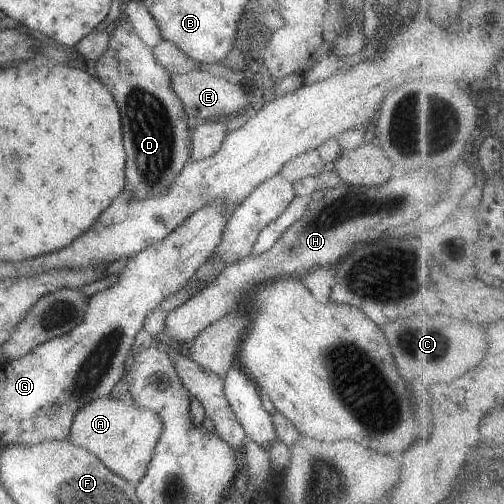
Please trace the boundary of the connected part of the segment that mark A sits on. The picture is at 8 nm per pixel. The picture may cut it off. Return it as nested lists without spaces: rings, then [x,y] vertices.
[[[102,396],[90,400],[75,413],[67,441],[94,454],[117,476],[135,485],[146,471],[161,429],[158,414],[142,409],[131,401],[116,401]]]

